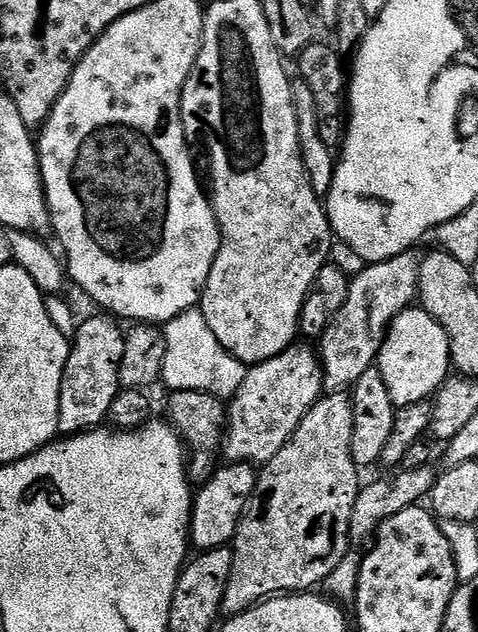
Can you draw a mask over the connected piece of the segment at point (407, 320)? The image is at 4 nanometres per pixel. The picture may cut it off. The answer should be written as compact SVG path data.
M410 306L393 319L375 365L383 373L394 407L432 400L451 374L447 333L443 333L439 321L432 319L420 306Z

